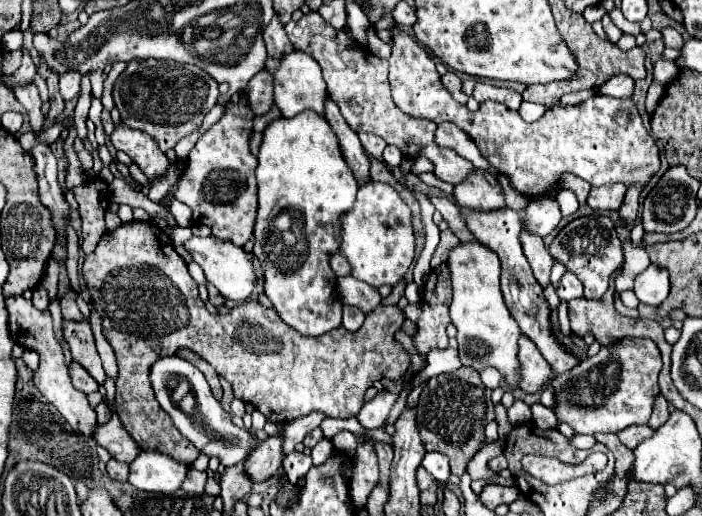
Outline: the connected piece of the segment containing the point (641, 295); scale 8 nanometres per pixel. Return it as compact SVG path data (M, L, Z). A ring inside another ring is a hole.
M649 264L649 268L637 274L633 292L643 304L649 306L661 304L669 294L669 272L665 272L665 268Z

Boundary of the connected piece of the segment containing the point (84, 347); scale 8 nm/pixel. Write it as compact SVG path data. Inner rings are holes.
M63 320L63 338L69 344L73 360L79 362L99 384L103 384L105 370L103 370L101 358L95 350L95 340L93 340L89 324Z

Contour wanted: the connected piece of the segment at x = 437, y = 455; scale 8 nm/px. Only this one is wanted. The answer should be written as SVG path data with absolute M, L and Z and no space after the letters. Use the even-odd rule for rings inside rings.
M427 452L423 458L423 468L439 482L447 482L451 472L449 472L449 458L441 452Z

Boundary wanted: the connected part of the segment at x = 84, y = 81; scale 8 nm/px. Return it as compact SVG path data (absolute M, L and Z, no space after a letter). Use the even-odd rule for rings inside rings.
M86 75L81 76L80 96L74 109L74 122L78 137L84 140L87 138L86 118L91 105L91 83Z

